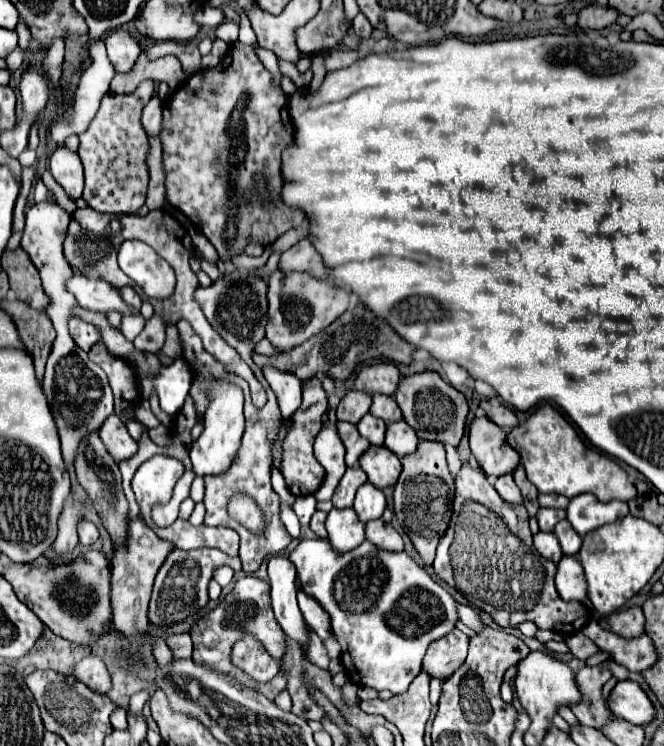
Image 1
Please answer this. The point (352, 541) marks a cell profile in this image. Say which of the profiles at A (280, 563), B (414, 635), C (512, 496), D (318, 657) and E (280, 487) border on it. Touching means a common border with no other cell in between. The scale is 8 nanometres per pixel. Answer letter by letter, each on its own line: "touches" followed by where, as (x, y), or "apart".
A: apart
B: touches (346, 550)
C: apart
D: apart
E: apart

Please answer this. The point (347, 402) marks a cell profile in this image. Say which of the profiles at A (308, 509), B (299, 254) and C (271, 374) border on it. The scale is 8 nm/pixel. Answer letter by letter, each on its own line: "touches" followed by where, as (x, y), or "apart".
A: apart
B: apart
C: apart

